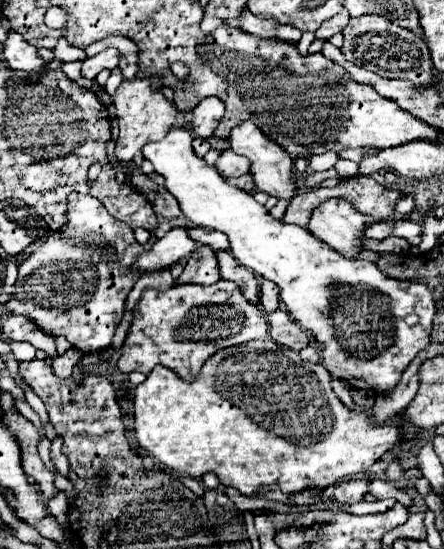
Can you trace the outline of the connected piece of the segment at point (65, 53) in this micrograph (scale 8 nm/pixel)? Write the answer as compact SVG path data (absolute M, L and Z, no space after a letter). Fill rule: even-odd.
M60 39L60 41L56 43L56 47L52 49L52 53L54 53L54 57L56 57L56 59L60 59L60 61L76 61L76 59L84 61L84 59L86 59L84 51L82 51L82 49L72 47L66 39Z

